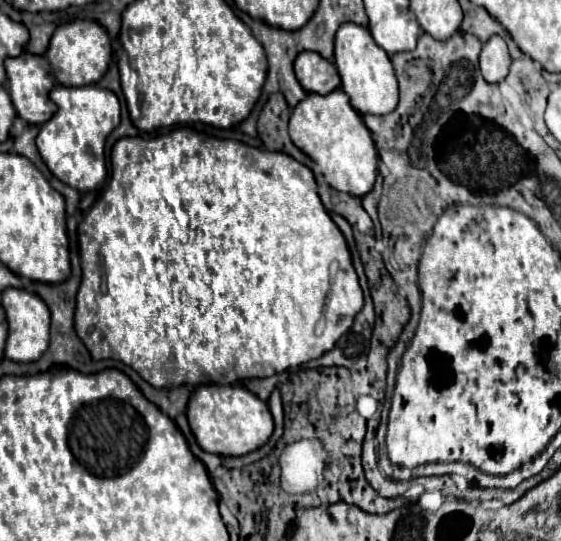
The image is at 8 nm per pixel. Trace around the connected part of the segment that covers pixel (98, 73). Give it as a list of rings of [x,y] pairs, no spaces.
[[[74,20],[56,28],[46,58],[52,64],[52,72],[62,86],[86,86],[96,84],[106,72],[112,58],[112,46],[106,30],[98,22]]]

